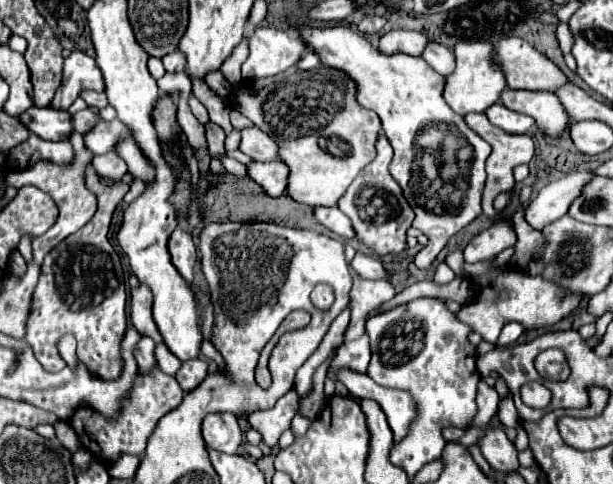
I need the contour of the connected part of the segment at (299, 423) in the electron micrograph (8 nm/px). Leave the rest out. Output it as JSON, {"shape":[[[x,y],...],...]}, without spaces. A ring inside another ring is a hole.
{"shape":[[[299,413],[299,415],[295,415],[295,417],[293,417],[291,431],[295,433],[295,437],[301,437],[301,435],[303,435],[303,433],[309,429],[309,425],[311,425],[311,423],[313,423],[311,419],[307,419],[305,415],[301,415],[301,413]]]}

